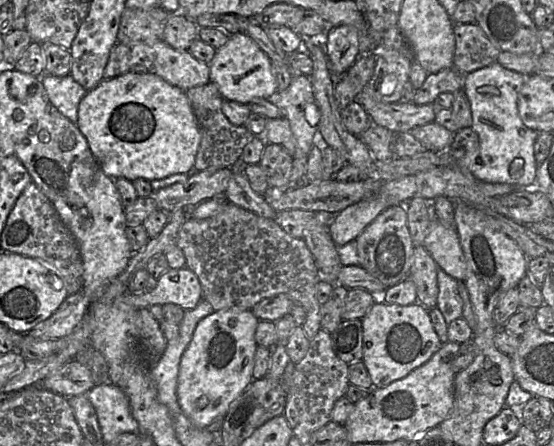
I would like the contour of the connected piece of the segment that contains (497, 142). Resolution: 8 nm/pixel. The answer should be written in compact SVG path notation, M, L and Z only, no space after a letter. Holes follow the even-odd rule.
M498 62L466 74L464 92L469 100L472 117L472 129L479 137L479 156L471 167L473 176L481 181L507 183L526 187L536 180L537 163L534 156L534 144L538 131L528 128L518 113L518 93L525 82L521 73L504 68ZM520 158L524 165L522 171L513 178L510 164Z

